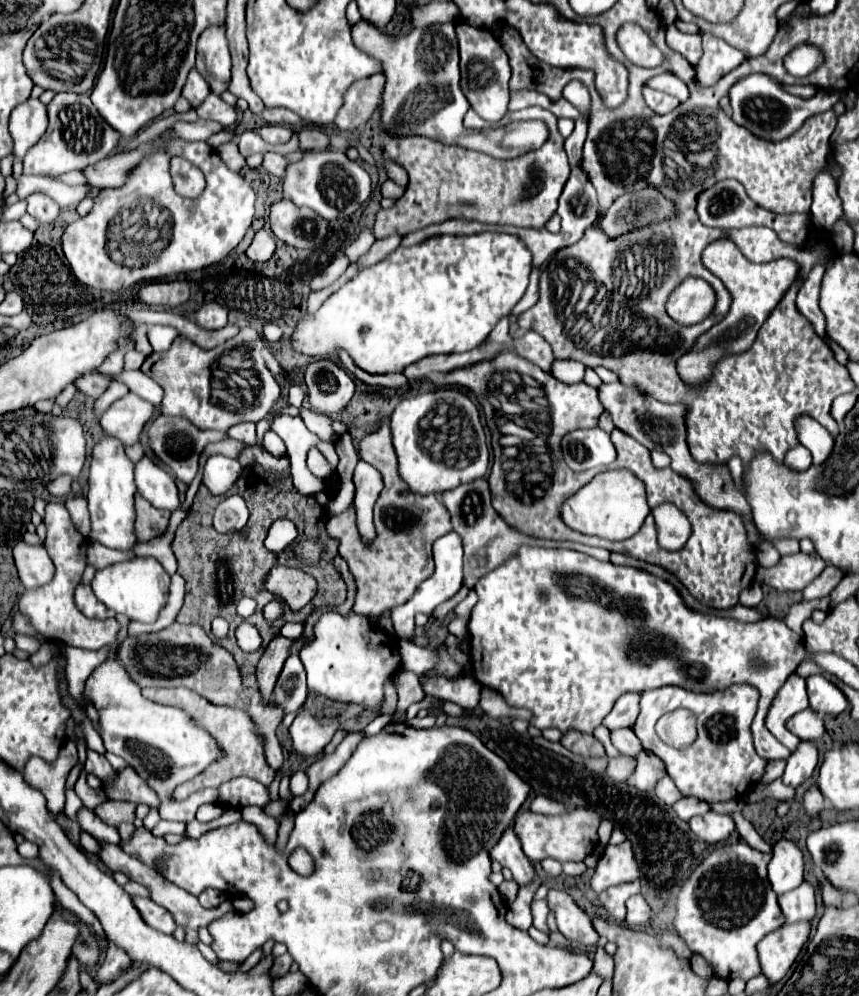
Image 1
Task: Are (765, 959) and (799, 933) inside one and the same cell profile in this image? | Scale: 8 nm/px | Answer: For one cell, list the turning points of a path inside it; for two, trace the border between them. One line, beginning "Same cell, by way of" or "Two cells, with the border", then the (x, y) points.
Same cell, by way of (790, 951)

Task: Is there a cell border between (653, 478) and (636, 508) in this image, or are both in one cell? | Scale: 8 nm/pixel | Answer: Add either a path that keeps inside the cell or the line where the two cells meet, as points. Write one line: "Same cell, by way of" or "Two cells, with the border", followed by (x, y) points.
Two cells, with the border (608, 469), (616, 470), (622, 468), (623, 470), (630, 470), (638, 479), (641, 479), (645, 485), (647, 502), (651, 510)

